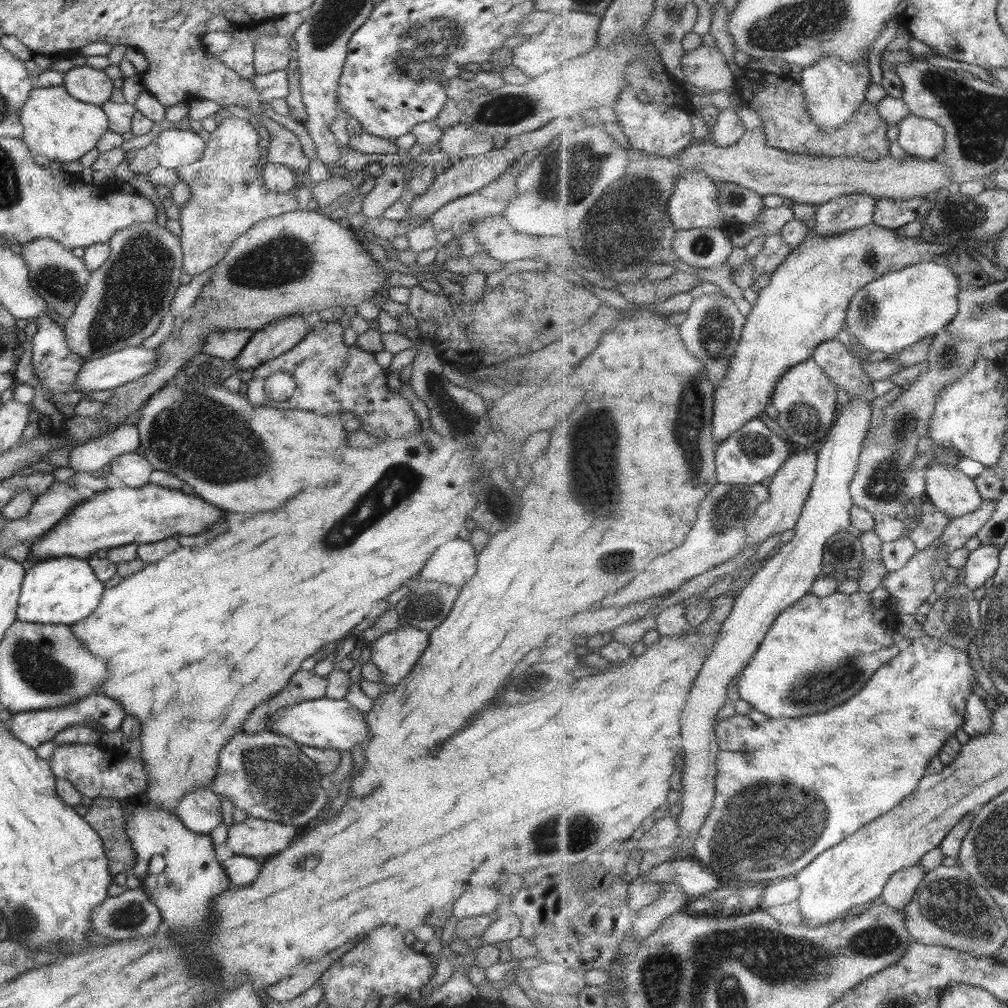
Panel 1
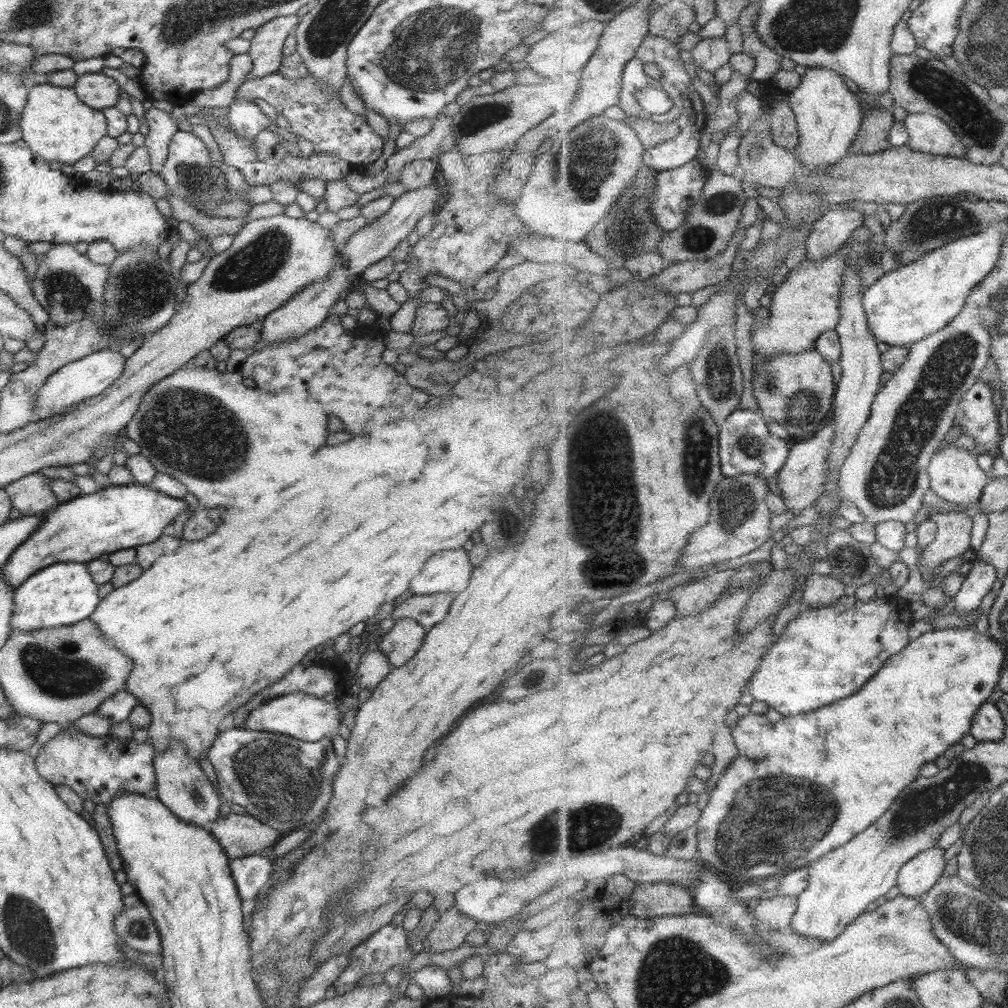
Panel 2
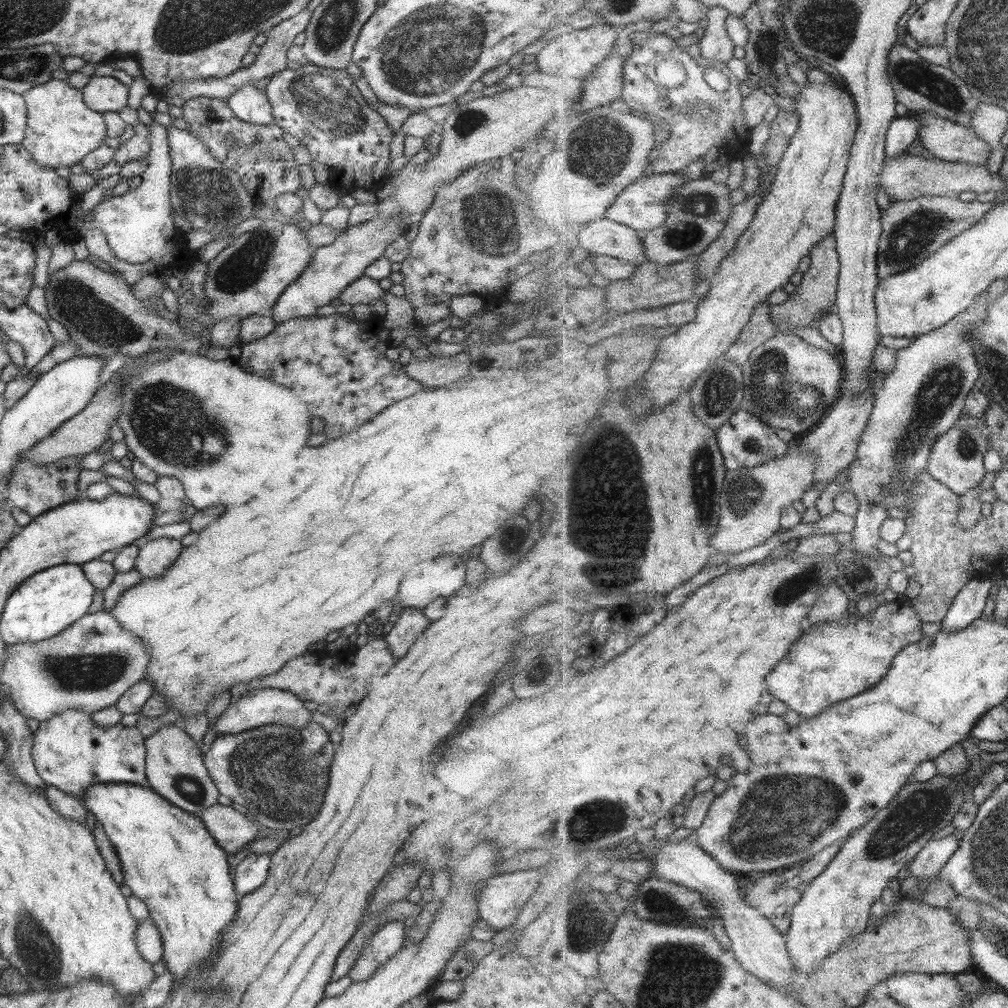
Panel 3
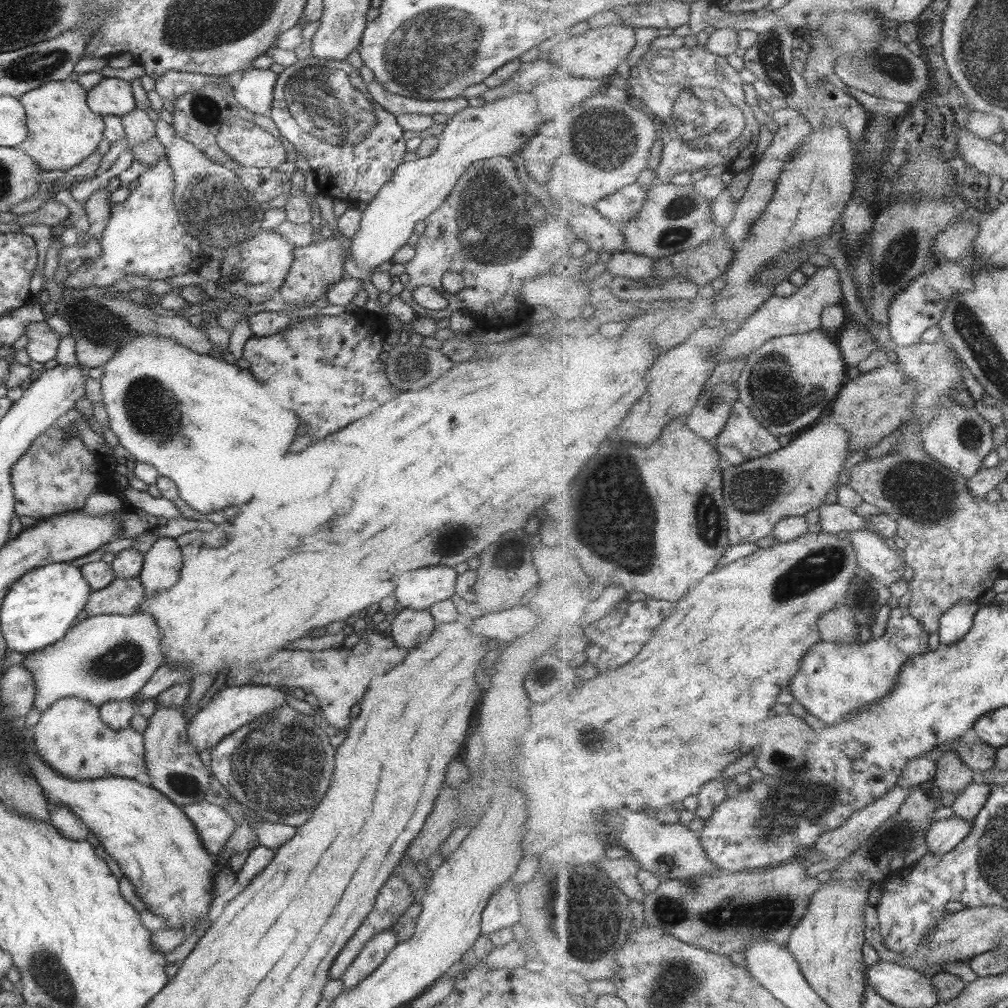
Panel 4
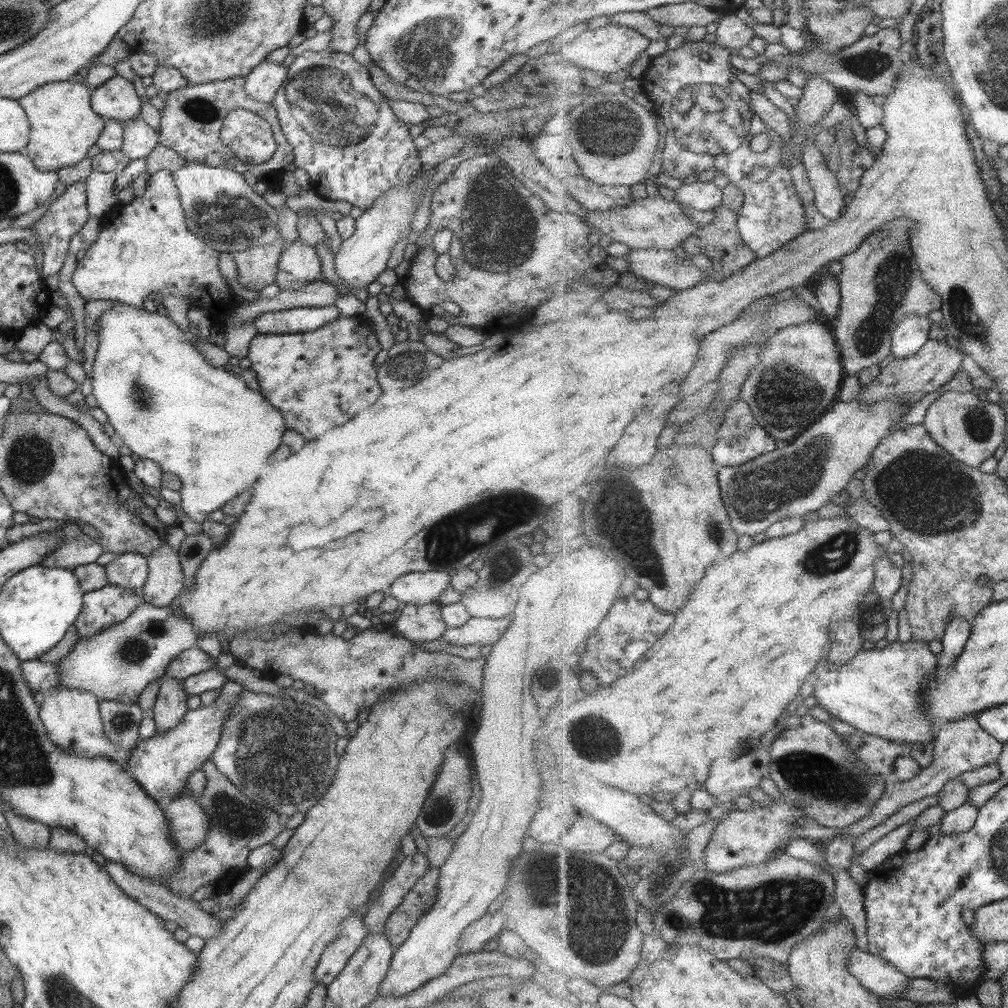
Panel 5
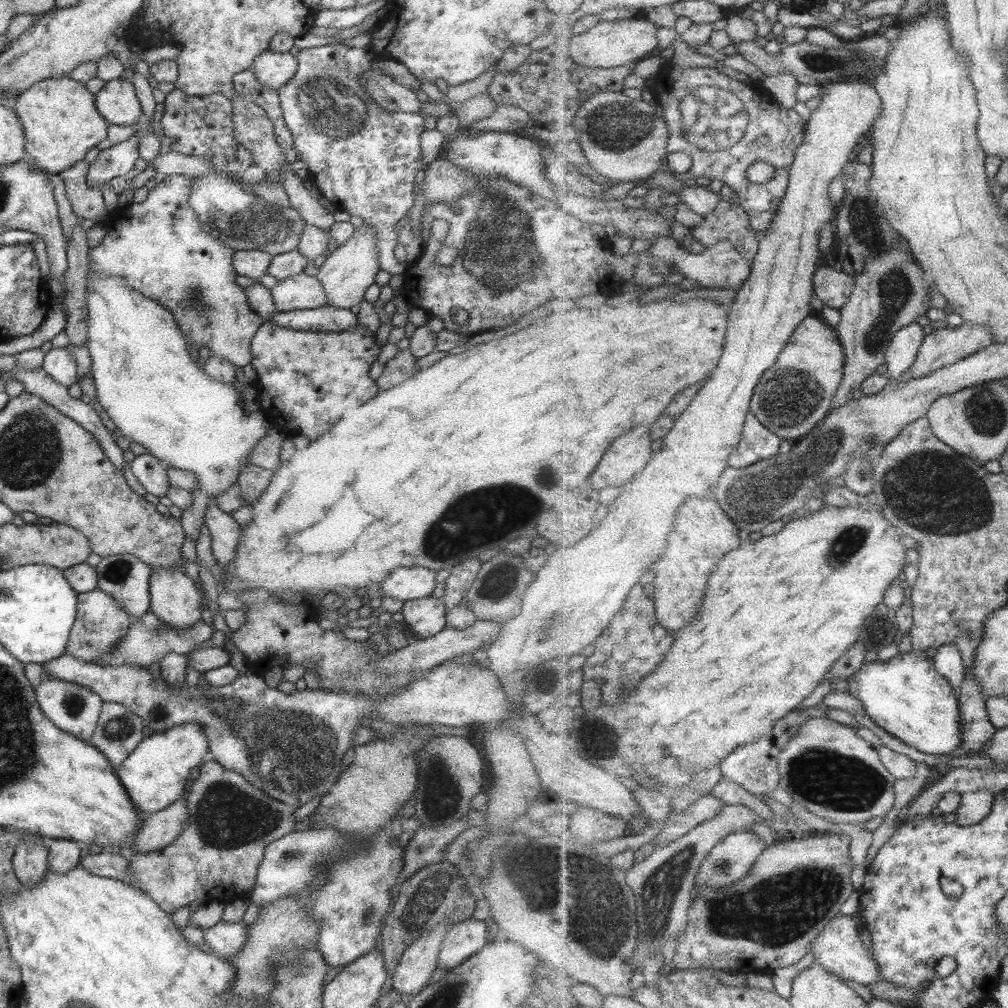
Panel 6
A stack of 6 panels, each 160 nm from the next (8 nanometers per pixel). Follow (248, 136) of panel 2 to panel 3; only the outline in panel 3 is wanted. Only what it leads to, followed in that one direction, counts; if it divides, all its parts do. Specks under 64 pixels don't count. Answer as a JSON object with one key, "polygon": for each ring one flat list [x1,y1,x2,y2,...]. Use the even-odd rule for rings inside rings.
{"polygon":[[253,83,237,89,233,95,223,101,243,122,269,125,274,120,270,104,265,98,265,90,253,87]]}

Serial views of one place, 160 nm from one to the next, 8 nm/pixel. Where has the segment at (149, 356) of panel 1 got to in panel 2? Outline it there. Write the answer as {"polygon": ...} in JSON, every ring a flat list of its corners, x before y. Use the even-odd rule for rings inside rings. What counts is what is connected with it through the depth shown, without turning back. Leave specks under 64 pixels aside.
{"polygon":[[106,349,61,366,45,379,41,388,38,388,31,413,32,422,47,420,51,417,57,418,65,412,73,410,77,403,97,396,121,376,125,360,126,358,118,354,117,349],[63,408,66,408,66,411,63,411],[59,411,61,413,56,413]]}

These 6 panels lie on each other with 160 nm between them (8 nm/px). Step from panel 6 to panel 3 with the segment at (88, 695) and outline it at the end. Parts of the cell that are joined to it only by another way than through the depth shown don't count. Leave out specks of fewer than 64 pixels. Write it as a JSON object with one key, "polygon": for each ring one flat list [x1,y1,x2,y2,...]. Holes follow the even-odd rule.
{"polygon":[[66,710,49,720,39,722,39,727,33,733,32,739,32,762,37,771,36,774,41,778,43,784,75,799,83,799,83,793,89,787,93,787,93,784,125,783,149,789,149,782,147,782,144,772,146,748,144,739,136,727,117,724,109,728,101,728,91,720,90,714]]}

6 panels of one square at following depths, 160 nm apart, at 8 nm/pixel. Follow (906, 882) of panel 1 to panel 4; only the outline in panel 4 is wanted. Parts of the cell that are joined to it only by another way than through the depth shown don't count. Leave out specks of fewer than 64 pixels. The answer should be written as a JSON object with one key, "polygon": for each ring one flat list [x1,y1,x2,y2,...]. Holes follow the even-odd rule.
{"polygon":[[954,813,945,820,935,821,925,836,928,851,945,854,955,850,969,836,973,826,974,824]]}

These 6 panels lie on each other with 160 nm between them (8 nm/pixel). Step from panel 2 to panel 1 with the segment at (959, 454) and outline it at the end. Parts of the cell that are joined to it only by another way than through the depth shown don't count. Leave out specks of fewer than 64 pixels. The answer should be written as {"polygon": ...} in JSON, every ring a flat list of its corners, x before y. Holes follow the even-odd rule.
{"polygon":[[935,463,930,467,925,467,923,471,927,479,926,495,932,504,945,515,954,519,971,514,982,507,984,500,973,482,973,477,967,476,958,465]]}

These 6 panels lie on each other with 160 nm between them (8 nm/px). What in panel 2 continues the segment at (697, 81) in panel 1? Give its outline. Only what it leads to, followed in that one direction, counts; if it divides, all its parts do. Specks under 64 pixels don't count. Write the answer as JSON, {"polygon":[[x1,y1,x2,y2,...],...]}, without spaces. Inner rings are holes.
{"polygon":[[707,37,701,39,692,49,692,60,705,71,715,74,715,70,723,68,734,54,729,48,729,42,722,37]]}

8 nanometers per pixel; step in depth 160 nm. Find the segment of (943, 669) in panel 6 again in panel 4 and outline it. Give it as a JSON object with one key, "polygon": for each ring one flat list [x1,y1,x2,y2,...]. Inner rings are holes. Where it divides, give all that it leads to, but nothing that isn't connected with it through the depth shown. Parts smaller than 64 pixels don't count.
{"polygon":[[963,599,953,605,940,618,939,642,950,645,961,640,971,630,975,615,981,607,981,604,971,599]]}

